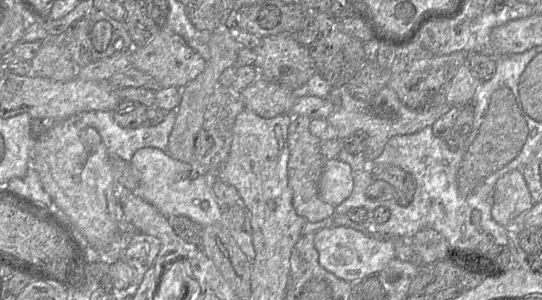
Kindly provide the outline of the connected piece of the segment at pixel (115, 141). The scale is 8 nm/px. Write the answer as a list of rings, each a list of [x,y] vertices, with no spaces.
[[[176,109],[167,112],[165,119],[160,124],[151,127],[121,127],[115,122],[111,111],[82,112],[67,120],[85,123],[95,128],[109,153],[131,162],[134,153],[141,148],[153,147],[166,152],[175,119]]]

